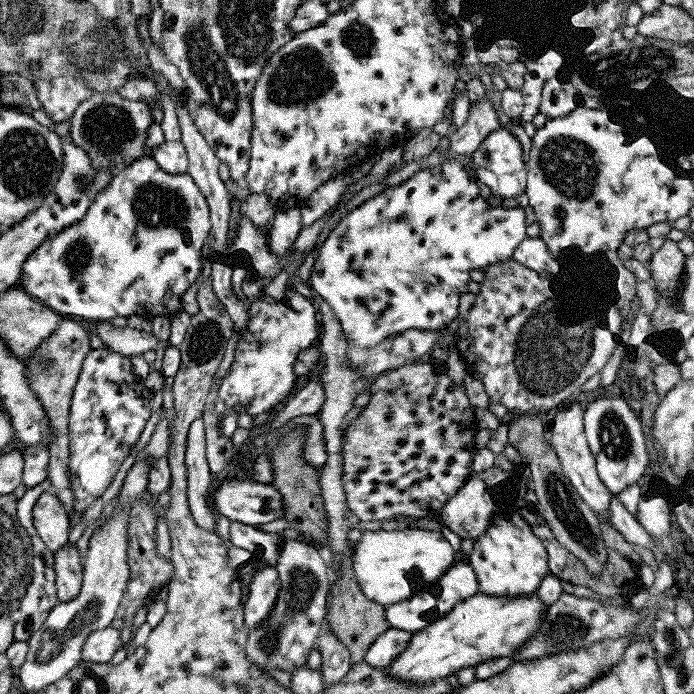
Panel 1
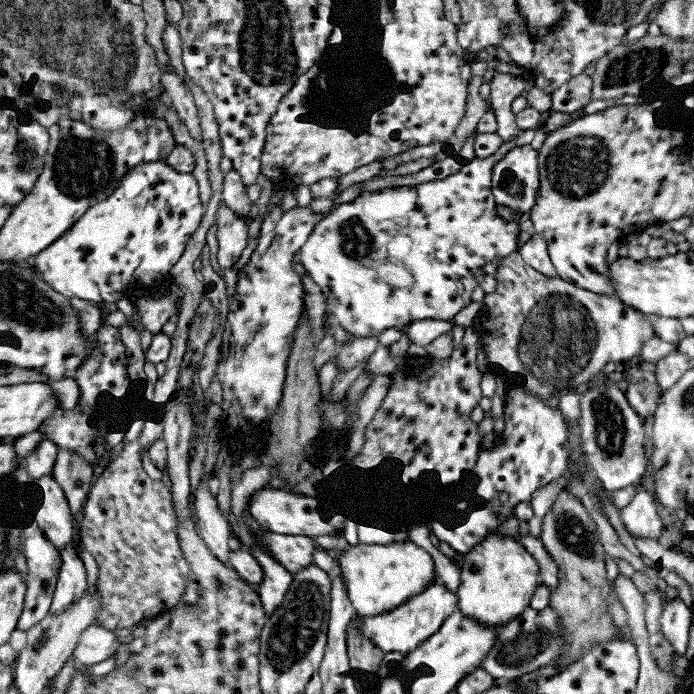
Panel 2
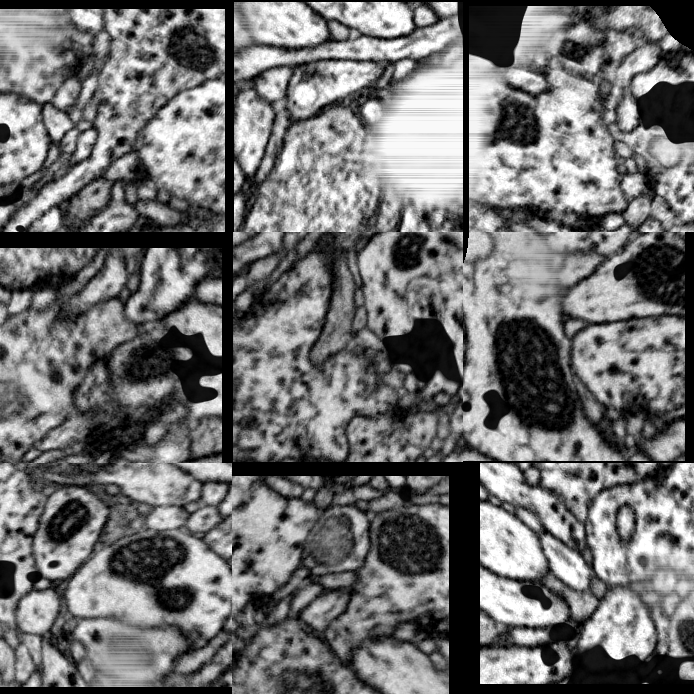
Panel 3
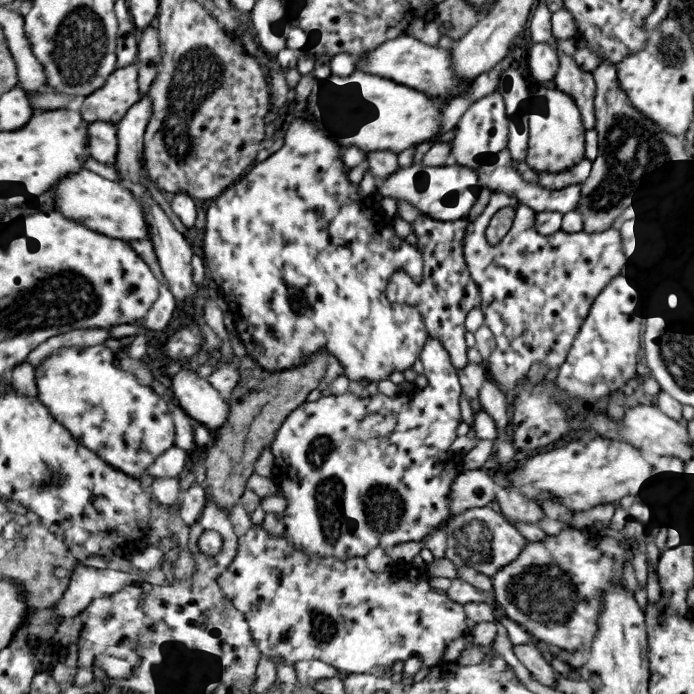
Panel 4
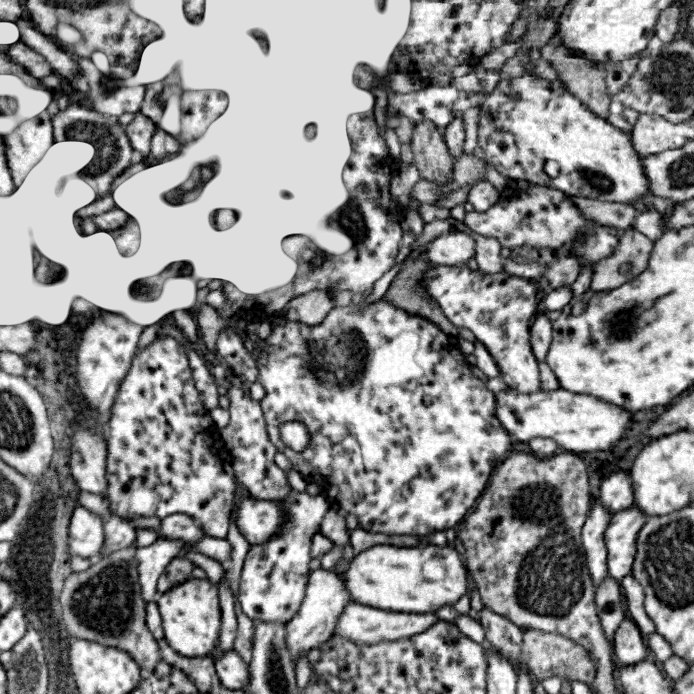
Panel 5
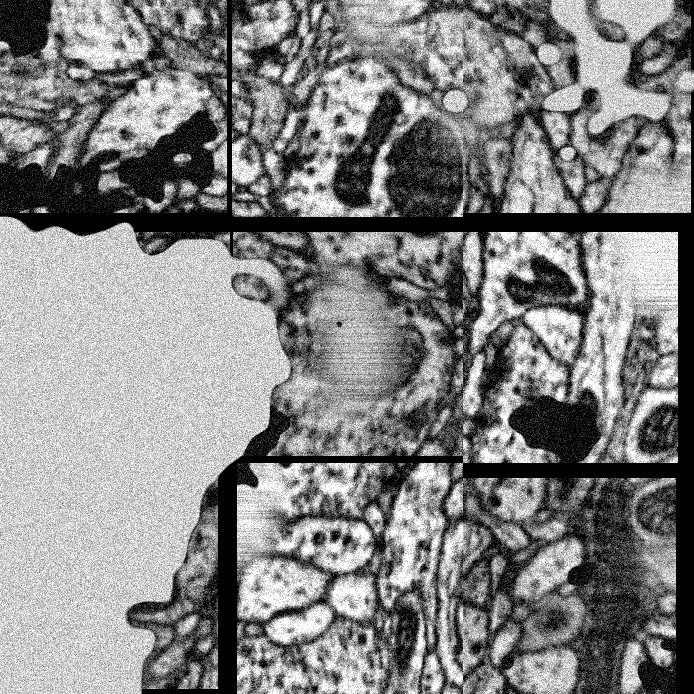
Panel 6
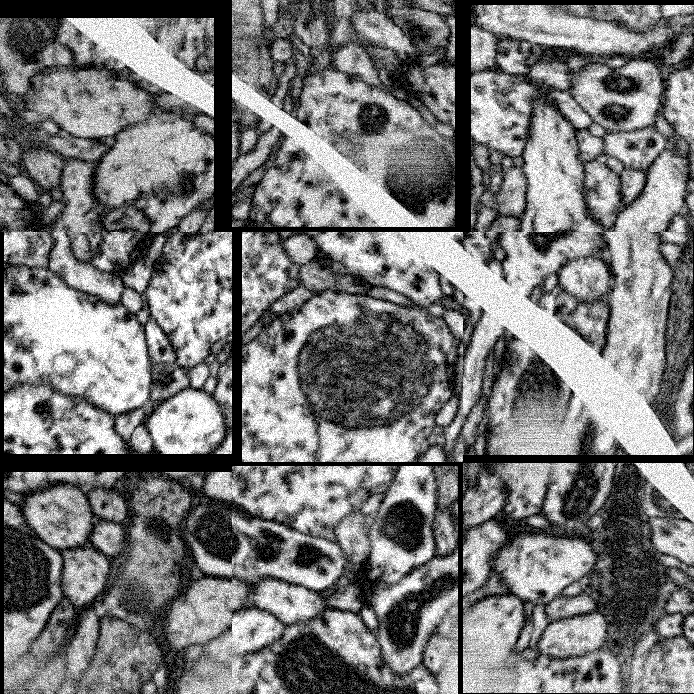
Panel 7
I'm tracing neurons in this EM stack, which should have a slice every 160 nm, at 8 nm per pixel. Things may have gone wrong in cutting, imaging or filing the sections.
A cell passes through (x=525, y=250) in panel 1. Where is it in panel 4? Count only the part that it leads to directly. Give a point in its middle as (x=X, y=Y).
(x=517, y=508)

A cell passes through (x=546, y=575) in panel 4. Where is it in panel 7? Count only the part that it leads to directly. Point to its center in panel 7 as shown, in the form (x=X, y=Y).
(x=634, y=149)

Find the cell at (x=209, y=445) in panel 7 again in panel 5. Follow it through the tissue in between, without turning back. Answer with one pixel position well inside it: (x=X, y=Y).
(x=577, y=422)

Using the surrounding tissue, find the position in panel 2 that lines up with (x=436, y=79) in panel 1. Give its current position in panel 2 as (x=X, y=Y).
(x=443, y=103)

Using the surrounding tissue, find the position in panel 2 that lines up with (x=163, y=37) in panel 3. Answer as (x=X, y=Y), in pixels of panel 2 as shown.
(x=244, y=60)

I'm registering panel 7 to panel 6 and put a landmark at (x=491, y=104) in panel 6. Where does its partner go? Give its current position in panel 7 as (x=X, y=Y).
(x=505, y=134)

